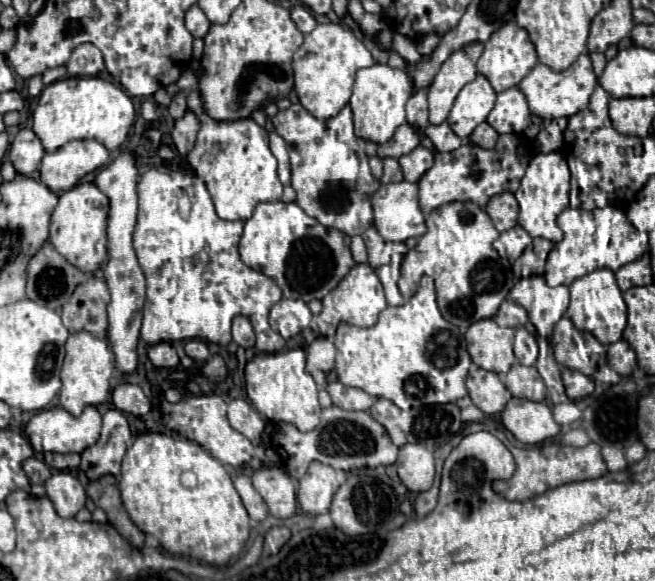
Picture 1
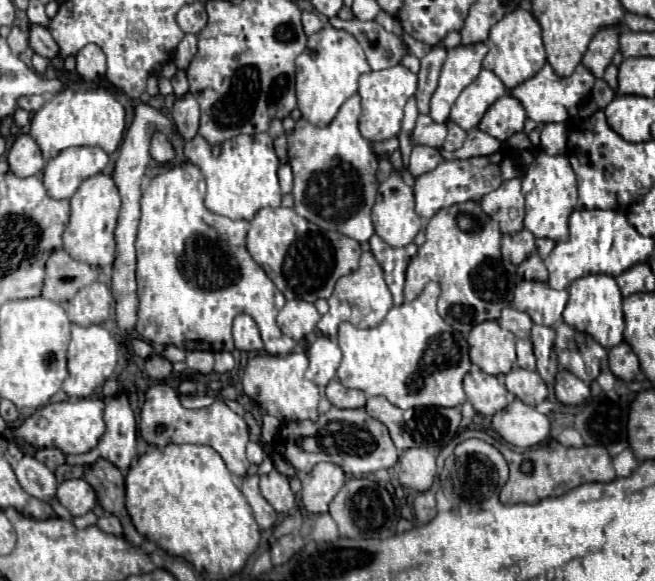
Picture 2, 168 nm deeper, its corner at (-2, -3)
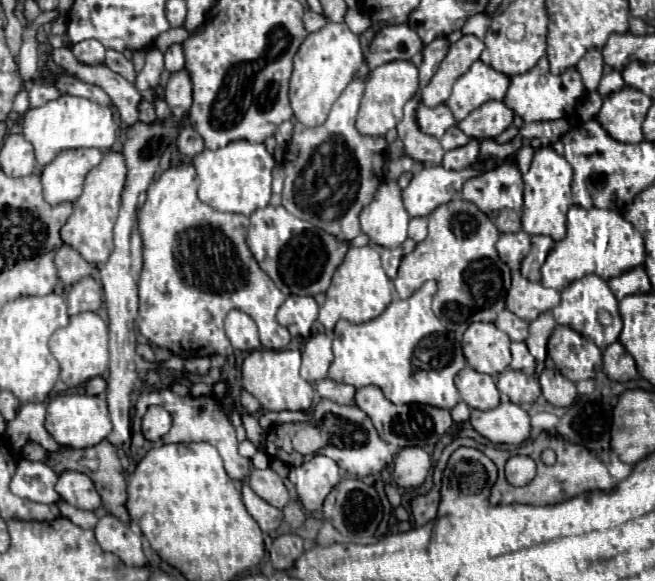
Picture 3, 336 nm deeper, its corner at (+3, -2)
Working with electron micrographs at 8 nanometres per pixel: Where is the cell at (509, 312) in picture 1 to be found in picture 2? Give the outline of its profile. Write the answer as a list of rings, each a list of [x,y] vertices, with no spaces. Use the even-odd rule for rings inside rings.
[[[511,306],[503,308],[501,312],[501,318],[497,320],[501,328],[507,328],[509,332],[513,332],[517,338],[529,338],[529,332],[531,332],[531,318],[525,314],[525,312],[519,312]]]

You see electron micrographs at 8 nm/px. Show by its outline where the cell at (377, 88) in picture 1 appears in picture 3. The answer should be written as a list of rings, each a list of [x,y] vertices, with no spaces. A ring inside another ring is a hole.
[[[390,61],[382,67],[376,67],[366,83],[366,91],[356,119],[356,129],[362,135],[384,135],[388,129],[394,129],[402,121],[404,103],[410,101],[418,89],[420,89],[418,67],[412,65],[410,61]]]

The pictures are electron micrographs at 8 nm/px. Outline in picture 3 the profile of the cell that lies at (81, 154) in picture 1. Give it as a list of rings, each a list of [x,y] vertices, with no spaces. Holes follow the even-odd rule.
[[[70,149],[62,151],[52,163],[42,171],[44,199],[50,205],[64,201],[76,201],[82,193],[82,183],[86,173],[96,167],[102,159],[100,149]]]

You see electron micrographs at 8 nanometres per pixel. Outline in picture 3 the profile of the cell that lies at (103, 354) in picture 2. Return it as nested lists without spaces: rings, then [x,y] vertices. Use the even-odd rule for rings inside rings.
[[[78,313],[70,317],[68,327],[58,329],[50,337],[50,351],[60,363],[60,379],[68,387],[84,385],[88,379],[108,371],[108,327],[98,313]]]

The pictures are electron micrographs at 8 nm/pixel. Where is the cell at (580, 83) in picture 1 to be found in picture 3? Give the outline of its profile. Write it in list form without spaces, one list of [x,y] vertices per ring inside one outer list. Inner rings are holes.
[[[542,57],[530,71],[526,71],[522,75],[514,75],[510,79],[510,89],[504,97],[504,103],[516,115],[520,115],[526,123],[552,121],[552,119],[570,117],[572,109],[576,109],[576,103],[582,95],[584,95],[584,85],[574,67],[566,69],[566,73],[562,73],[562,75],[552,75],[548,69],[548,59]]]

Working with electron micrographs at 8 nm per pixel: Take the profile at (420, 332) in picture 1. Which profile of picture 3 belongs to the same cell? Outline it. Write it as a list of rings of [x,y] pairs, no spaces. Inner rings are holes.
[[[426,281],[412,297],[392,301],[386,311],[366,323],[338,321],[334,327],[332,353],[334,359],[328,377],[336,383],[358,387],[376,385],[384,391],[386,399],[396,405],[422,403],[440,409],[452,409],[458,401],[454,385],[456,373],[466,365],[462,349],[448,341],[448,331],[432,313],[430,303],[436,291],[434,281]]]

